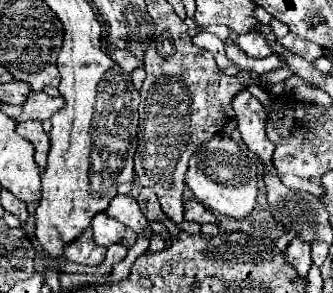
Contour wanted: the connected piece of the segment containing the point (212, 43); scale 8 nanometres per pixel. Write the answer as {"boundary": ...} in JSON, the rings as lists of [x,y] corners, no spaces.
{"boundary":[[[201,32],[201,34],[193,36],[193,40],[195,40],[195,46],[199,46],[199,48],[205,48],[205,50],[213,52],[215,62],[217,62],[217,66],[219,66],[219,68],[227,68],[227,66],[231,66],[231,60],[225,56],[223,40],[219,40],[215,34]]]}

